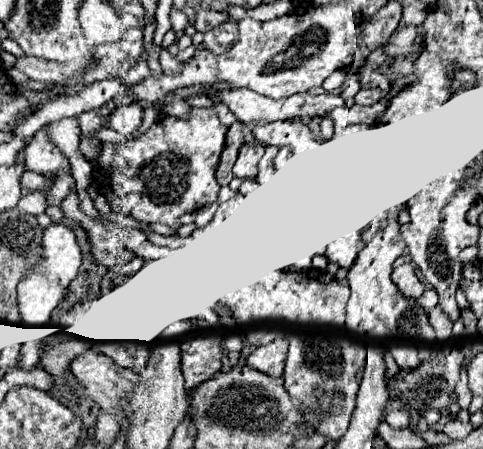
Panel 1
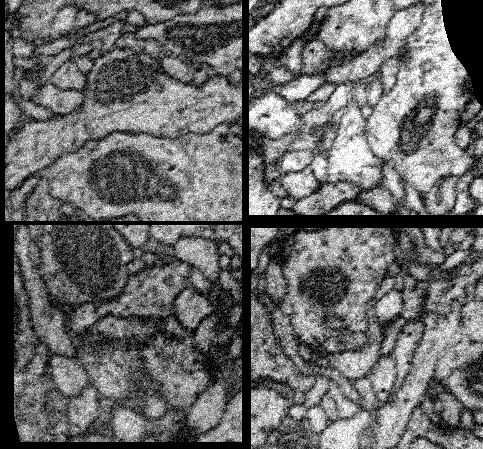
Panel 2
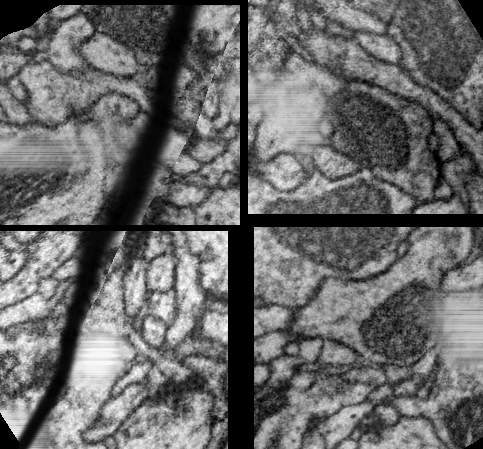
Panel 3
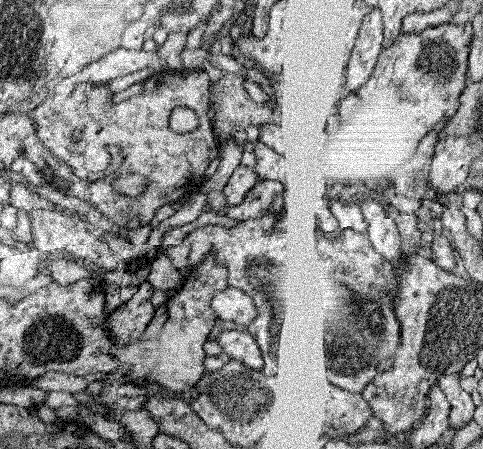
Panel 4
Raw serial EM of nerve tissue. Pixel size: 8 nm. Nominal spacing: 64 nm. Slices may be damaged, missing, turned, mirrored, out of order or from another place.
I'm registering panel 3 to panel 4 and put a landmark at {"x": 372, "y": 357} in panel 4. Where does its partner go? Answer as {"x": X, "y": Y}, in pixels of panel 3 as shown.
{"x": 387, "y": 243}

